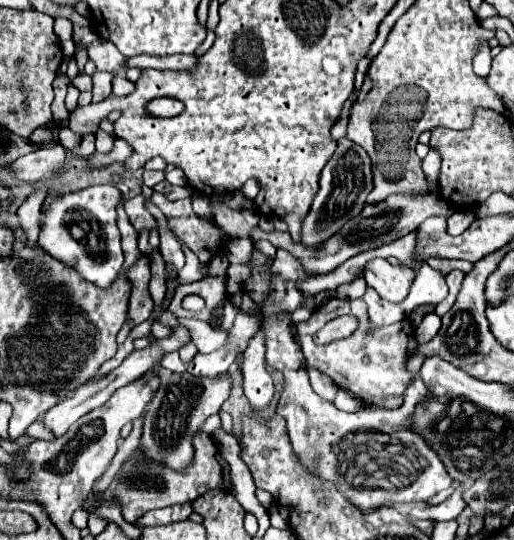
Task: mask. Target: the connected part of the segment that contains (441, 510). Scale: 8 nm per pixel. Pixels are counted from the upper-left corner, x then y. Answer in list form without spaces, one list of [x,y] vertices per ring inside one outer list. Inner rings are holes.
[[[458,487],[452,497],[448,497],[444,503],[440,505],[416,505],[412,509],[412,519],[430,519],[430,521],[450,521],[456,519],[458,513],[466,507],[464,499],[462,499],[462,487]]]

